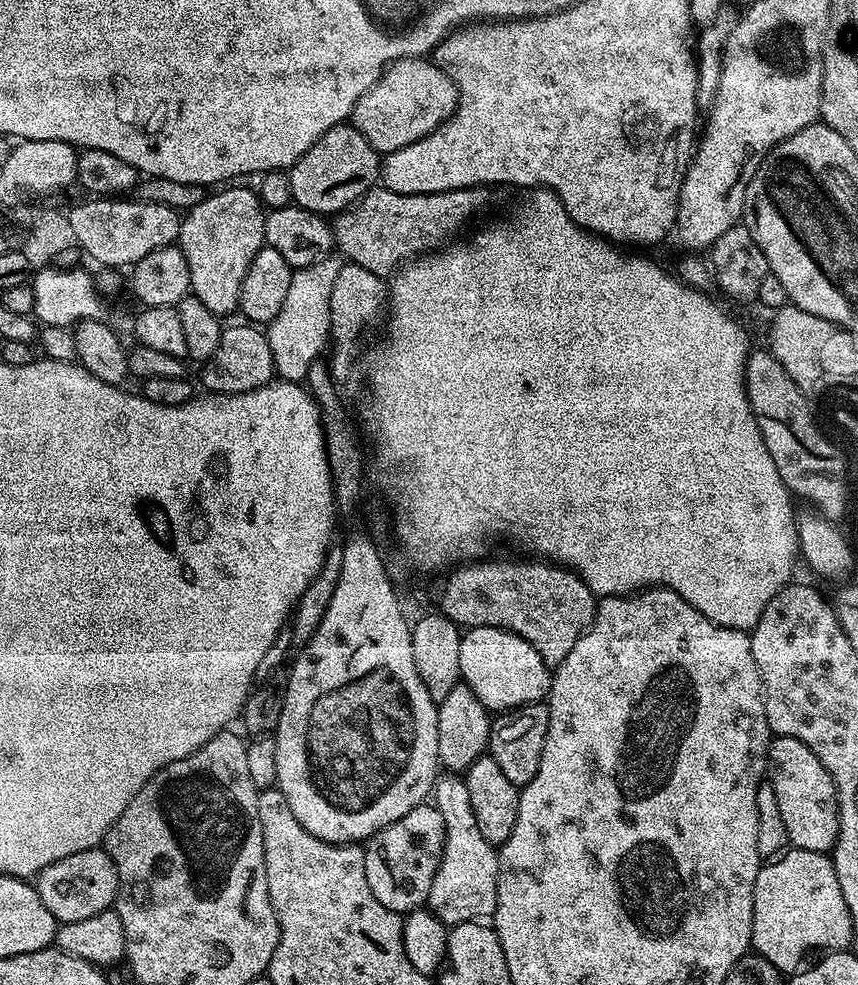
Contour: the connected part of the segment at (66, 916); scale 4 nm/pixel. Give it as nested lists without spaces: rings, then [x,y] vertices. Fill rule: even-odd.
[[[103,847],[82,850],[82,854],[70,854],[70,858],[62,858],[46,866],[34,880],[36,893],[42,898],[46,910],[50,910],[50,914],[54,914],[54,918],[60,924],[82,922],[82,918],[94,918],[94,914],[109,911],[116,903],[116,891],[119,885],[116,863],[108,857]]]

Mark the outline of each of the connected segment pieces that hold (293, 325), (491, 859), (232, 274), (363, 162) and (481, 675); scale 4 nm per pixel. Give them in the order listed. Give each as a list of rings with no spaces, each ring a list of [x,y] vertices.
[[[329,254],[324,259],[305,268],[295,269],[290,278],[290,291],[282,301],[282,310],[266,326],[270,354],[274,358],[275,375],[282,380],[304,382],[308,367],[320,356],[320,351],[330,344],[330,289],[338,278],[341,261]]]
[[[437,775],[434,803],[442,814],[444,823],[444,849],[440,865],[434,874],[434,883],[430,886],[426,907],[449,926],[465,924],[471,920],[483,921],[496,910],[500,865],[497,849],[486,842],[486,838],[482,838],[482,830],[478,830],[478,822],[474,819],[474,806],[470,806],[470,790],[466,790],[459,775]]]
[[[224,186],[213,194],[205,195],[202,202],[198,202],[193,208],[183,213],[180,221],[180,239],[178,247],[186,258],[186,266],[190,270],[190,282],[192,283],[191,295],[205,304],[215,316],[227,318],[231,312],[235,313],[240,306],[240,290],[242,278],[246,278],[246,270],[250,262],[258,254],[260,248],[265,247],[264,242],[264,217],[266,209],[260,203],[259,196],[251,187],[232,188],[236,186]]]
[[[351,123],[336,124],[298,162],[287,169],[290,190],[298,208],[308,212],[335,214],[349,208],[361,200],[371,188],[377,187],[380,180],[381,153],[366,142],[366,138]]]
[[[494,626],[470,628],[461,635],[458,666],[461,681],[474,690],[478,702],[492,714],[509,712],[523,704],[541,703],[552,688],[552,672],[542,654],[526,638]]]

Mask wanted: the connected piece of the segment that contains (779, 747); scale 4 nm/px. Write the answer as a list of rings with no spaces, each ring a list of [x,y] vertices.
[[[777,736],[768,745],[767,783],[774,786],[778,810],[786,826],[791,847],[815,852],[831,853],[840,833],[840,807],[836,797],[836,783],[830,778],[826,766],[814,758],[814,750],[798,738]]]

